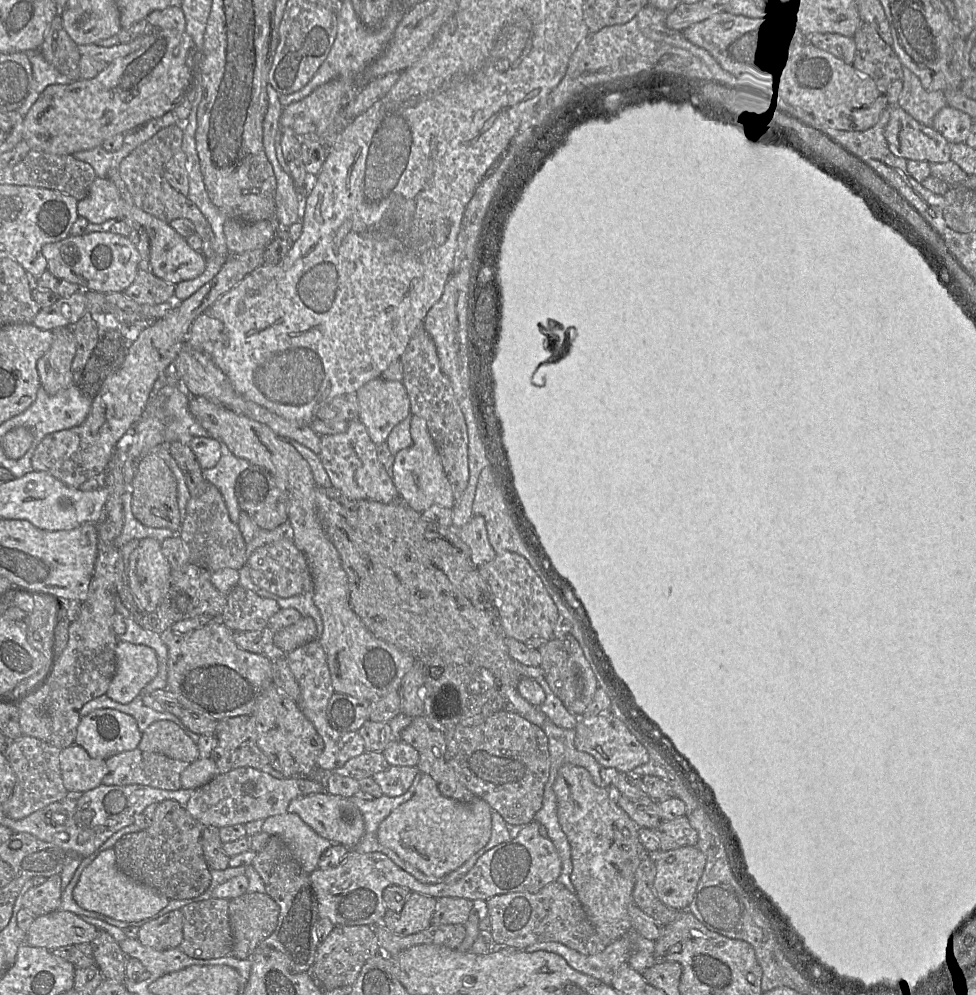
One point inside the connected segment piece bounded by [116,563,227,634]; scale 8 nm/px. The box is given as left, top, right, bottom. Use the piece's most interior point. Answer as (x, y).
(191, 593)

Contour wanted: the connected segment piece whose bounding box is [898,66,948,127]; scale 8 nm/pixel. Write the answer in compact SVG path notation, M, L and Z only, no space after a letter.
M903 66L902 70L903 87L898 105L919 122L932 127L935 115L948 105L944 91L928 91L907 67Z

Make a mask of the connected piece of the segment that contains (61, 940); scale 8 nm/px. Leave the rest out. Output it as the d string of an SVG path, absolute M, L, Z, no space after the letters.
M56 910L35 917L26 931L25 943L54 950L68 945L90 943L98 929L81 916L66 910Z

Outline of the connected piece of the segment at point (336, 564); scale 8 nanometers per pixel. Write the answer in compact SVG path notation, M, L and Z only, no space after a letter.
M191 396L188 407L190 413L210 434L208 437L226 444L235 456L267 469L286 487L288 521L294 532L294 544L305 555L312 575L313 601L323 622L323 632L317 640L326 654L334 691L368 701L392 691L399 691L402 679L411 669L415 658L375 637L351 609L347 574L342 567L338 551L316 517L317 485L308 462L292 445L283 440L283 436L279 436L263 423L239 415L202 396Z

